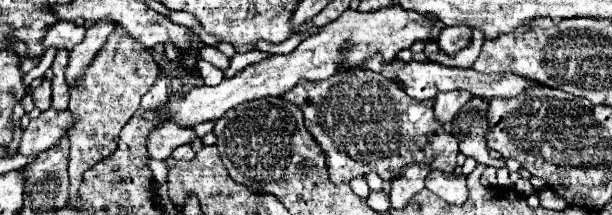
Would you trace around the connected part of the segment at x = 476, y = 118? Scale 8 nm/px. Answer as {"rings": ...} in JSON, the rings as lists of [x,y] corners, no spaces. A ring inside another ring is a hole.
{"rings":[[[472,97],[458,113],[458,117],[452,123],[452,129],[456,129],[456,135],[460,135],[460,153],[466,157],[474,157],[482,165],[498,165],[490,159],[488,147],[486,147],[486,113],[484,103],[480,97]]]}

